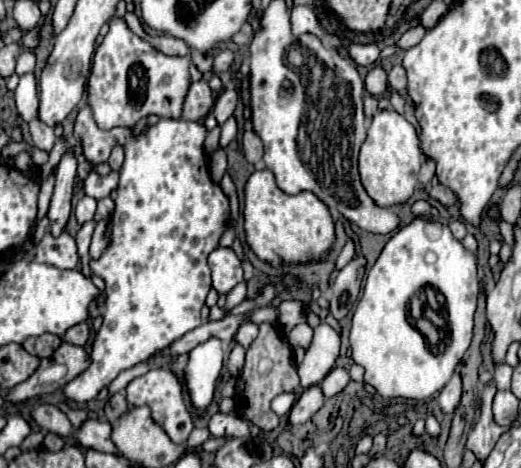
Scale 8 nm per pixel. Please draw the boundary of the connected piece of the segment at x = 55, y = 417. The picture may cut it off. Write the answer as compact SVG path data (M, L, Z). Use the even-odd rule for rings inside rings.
M38 405L30 411L32 419L46 431L52 431L52 433L58 433L62 437L68 437L72 435L72 427L70 427L70 421L68 417L54 405Z

